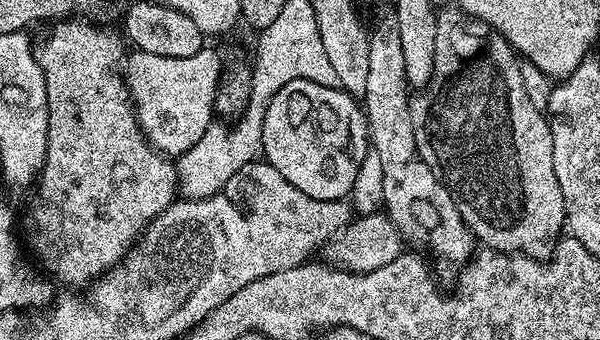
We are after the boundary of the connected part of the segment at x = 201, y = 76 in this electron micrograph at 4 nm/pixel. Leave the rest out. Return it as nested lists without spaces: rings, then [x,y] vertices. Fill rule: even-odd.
[[[212,47],[186,57],[153,57],[140,51],[126,56],[123,62],[125,88],[133,101],[139,127],[154,149],[176,159],[203,139],[203,131],[215,121],[213,104],[222,72],[221,57]]]

